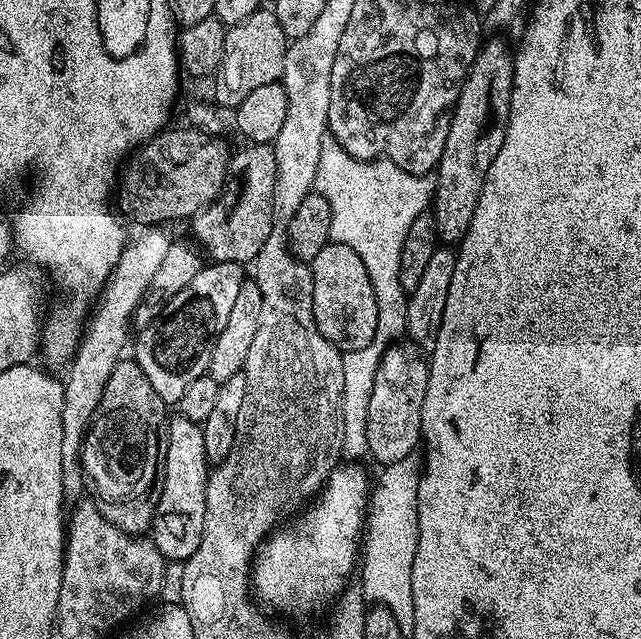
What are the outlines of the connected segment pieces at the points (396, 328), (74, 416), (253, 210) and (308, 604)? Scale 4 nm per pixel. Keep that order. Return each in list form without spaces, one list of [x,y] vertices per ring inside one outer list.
[[[326,138],[322,142],[322,154],[318,158],[314,188],[322,194],[322,198],[326,198],[326,202],[330,202],[331,241],[345,243],[362,258],[377,298],[378,326],[374,338],[362,350],[345,352],[342,355],[344,456],[364,458],[368,456],[366,413],[370,410],[370,394],[374,390],[378,366],[386,350],[393,347],[399,341],[396,339],[406,333],[408,302],[398,278],[402,246],[410,234],[410,225],[414,223],[414,218],[429,211],[436,182],[431,175],[415,176],[383,158],[354,158],[339,142]]]
[[[148,226],[141,231],[144,233],[133,244],[132,241],[125,243],[124,252],[116,263],[112,276],[98,297],[96,313],[94,308],[83,329],[80,346],[67,369],[68,377],[63,377],[62,486],[69,501],[79,501],[85,495],[86,477],[84,464],[80,460],[80,453],[84,450],[84,436],[88,433],[94,414],[98,410],[102,390],[106,390],[106,382],[110,382],[110,374],[114,374],[114,366],[125,355],[124,347],[127,344],[129,347],[128,331],[133,331],[134,317],[146,294],[146,286],[150,286],[154,270],[158,270],[159,264],[166,259],[166,250],[170,250],[174,242],[173,237],[168,237],[164,231],[165,229],[160,226]]]
[[[252,144],[244,146],[241,152],[232,152],[226,169],[227,175],[236,179],[236,205],[228,212],[227,195],[220,195],[213,204],[207,204],[196,213],[191,221],[195,243],[202,249],[203,255],[212,262],[234,262],[247,265],[255,261],[258,250],[266,246],[266,238],[274,231],[274,213],[276,210],[274,194],[276,190],[276,149],[272,144]]]
[[[344,462],[337,466],[329,474],[328,481],[325,482],[315,499],[295,519],[289,519],[283,527],[273,531],[272,535],[260,545],[256,559],[252,561],[250,588],[261,605],[269,604],[270,607],[277,608],[280,612],[293,612],[296,616],[308,616],[311,612],[322,611],[324,607],[327,609],[344,590],[350,578],[348,575],[351,572],[353,575],[358,564],[358,557],[362,552],[362,533],[366,528],[370,495],[370,478],[368,480],[363,470],[356,464],[359,463]]]

